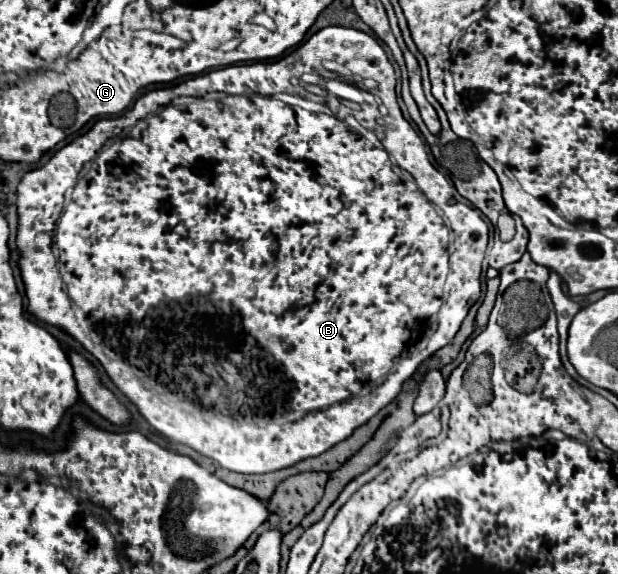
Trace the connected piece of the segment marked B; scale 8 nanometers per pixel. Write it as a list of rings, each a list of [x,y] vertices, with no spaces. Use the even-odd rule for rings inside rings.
[[[324,27],[318,33],[314,33],[306,43],[296,47],[290,55],[286,55],[286,57],[282,57],[282,59],[278,59],[274,63],[250,63],[250,65],[232,65],[232,67],[224,67],[224,69],[214,69],[210,73],[186,79],[186,81],[182,81],[182,83],[178,83],[174,87],[146,93],[124,115],[98,121],[88,133],[76,137],[72,143],[62,147],[46,165],[42,165],[42,167],[38,167],[34,171],[28,171],[22,177],[20,185],[18,185],[18,239],[16,239],[16,243],[18,243],[18,249],[22,251],[20,269],[22,269],[22,279],[24,279],[24,285],[26,285],[28,313],[36,315],[38,319],[42,319],[42,321],[46,321],[50,325],[56,325],[56,327],[64,329],[74,339],[78,339],[82,343],[82,347],[88,353],[92,353],[102,363],[102,367],[106,369],[110,379],[116,383],[116,387],[138,407],[138,411],[146,417],[146,421],[156,431],[160,431],[168,439],[174,439],[174,441],[178,441],[182,445],[188,445],[188,447],[196,449],[198,453],[218,461],[222,467],[226,467],[230,471],[236,471],[236,473],[270,473],[270,471],[278,471],[278,469],[290,467],[292,463],[298,463],[302,459],[316,457],[316,455],[328,451],[330,447],[334,447],[336,443],[348,439],[354,429],[358,429],[360,425],[368,423],[382,407],[386,407],[400,393],[402,383],[416,372],[416,367],[424,359],[430,357],[428,355],[430,351],[432,353],[438,351],[440,347],[444,347],[456,335],[456,331],[460,329],[460,323],[464,321],[468,309],[482,295],[478,279],[480,279],[480,265],[482,265],[482,259],[484,259],[490,235],[489,226],[487,223],[484,223],[480,212],[474,209],[474,207],[466,205],[466,203],[456,201],[454,185],[430,163],[424,141],[418,137],[418,133],[412,129],[412,125],[402,117],[402,111],[400,111],[400,107],[396,103],[394,87],[396,87],[394,67],[390,65],[384,49],[378,45],[378,41],[374,37],[366,35],[364,31],[352,29],[352,27]],[[344,67],[348,67],[348,71],[352,75],[358,75],[358,77],[362,77],[362,81],[366,81],[366,85],[362,85],[364,89],[348,83],[342,77],[344,75]],[[292,77],[296,77],[294,79],[296,89],[302,87],[304,91],[316,95],[318,99],[292,95],[292,91],[294,91]]]

